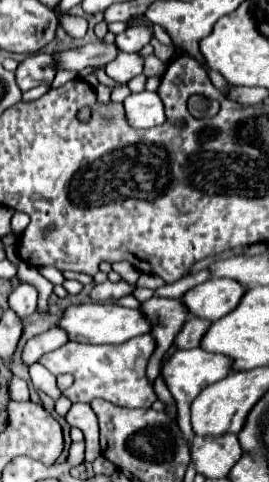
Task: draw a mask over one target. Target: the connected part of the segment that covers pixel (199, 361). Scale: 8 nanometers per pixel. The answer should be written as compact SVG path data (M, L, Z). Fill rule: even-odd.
M200 347L196 349L184 349L184 351L176 351L168 363L164 365L162 373L164 373L164 381L170 389L170 393L174 395L176 399L177 412L178 412L178 425L182 431L184 431L184 439L190 448L192 447L192 441L194 438L194 433L192 431L192 425L190 420L190 406L192 401L196 399L196 395L200 395L200 391L220 379L224 379L226 375L230 375L232 371L232 361L230 357L224 357L220 353L208 353Z

